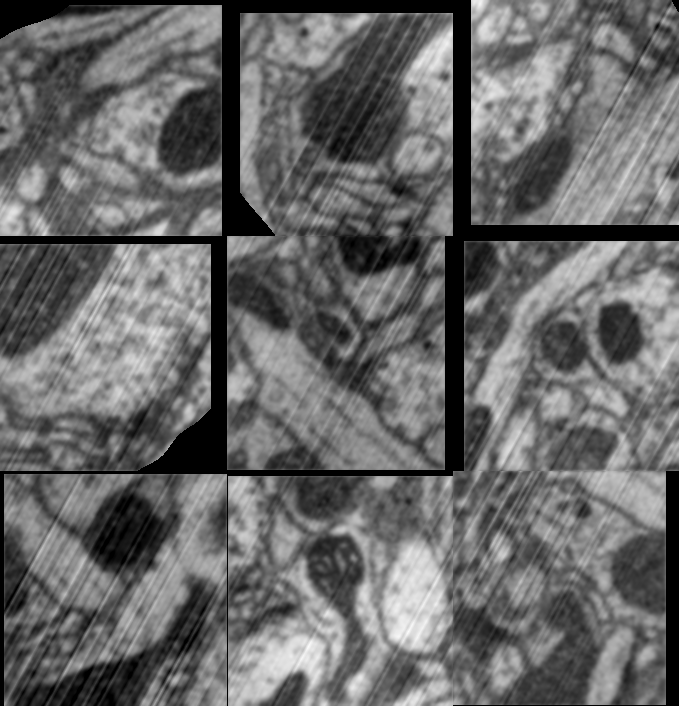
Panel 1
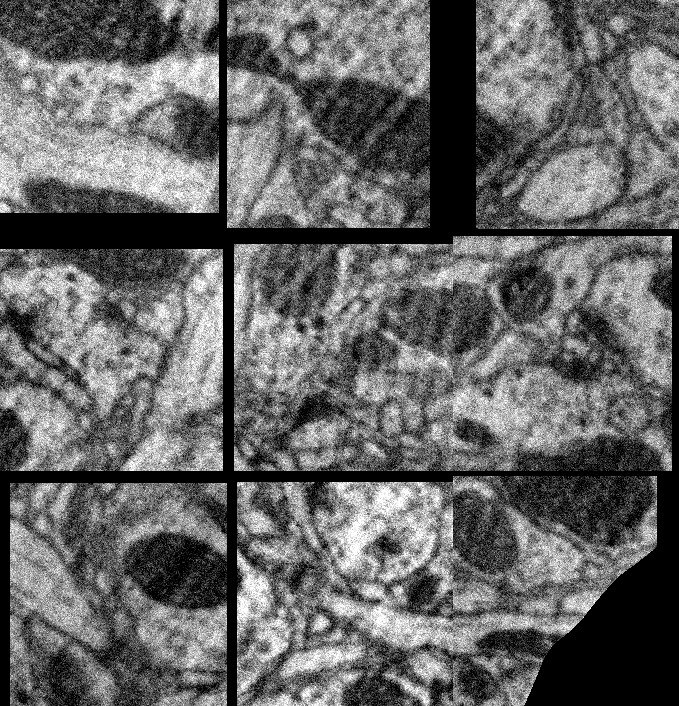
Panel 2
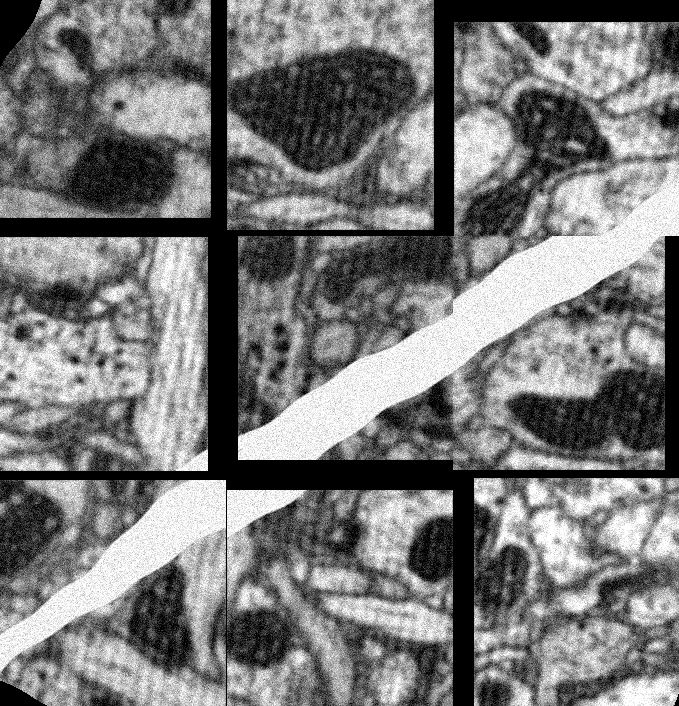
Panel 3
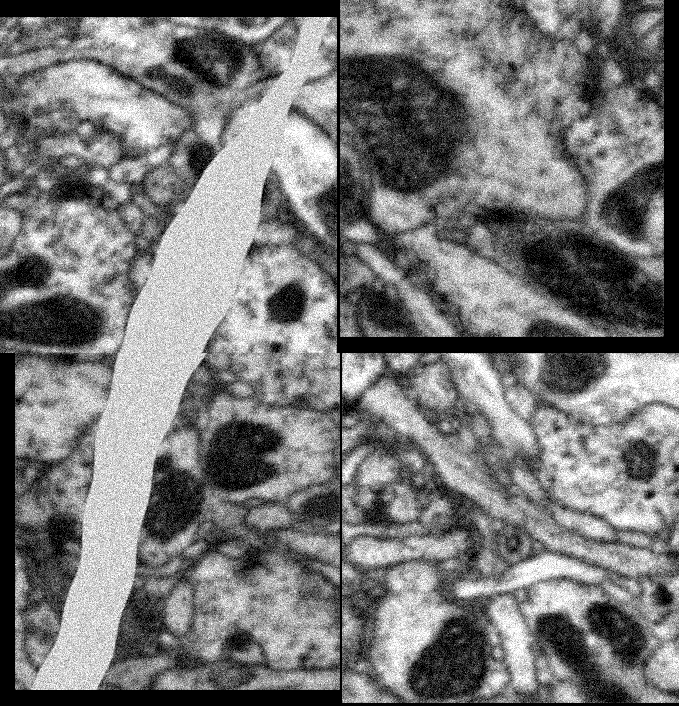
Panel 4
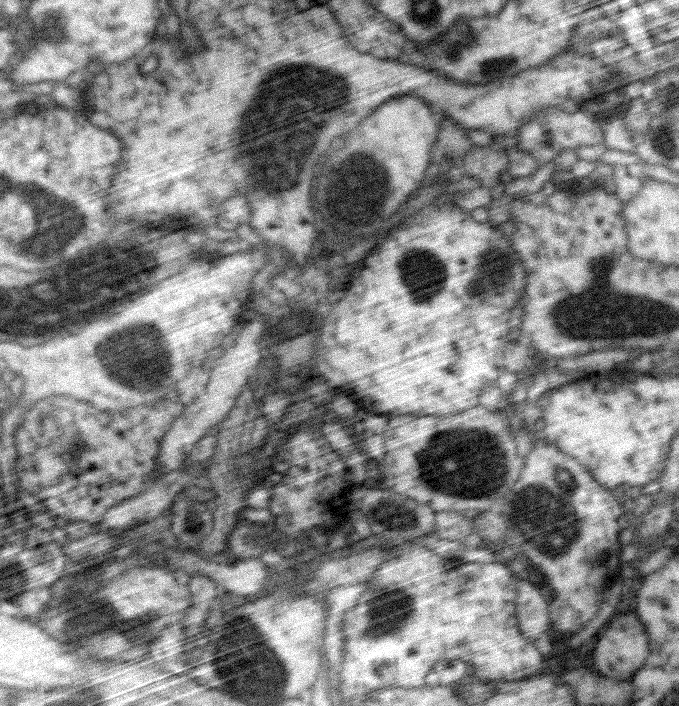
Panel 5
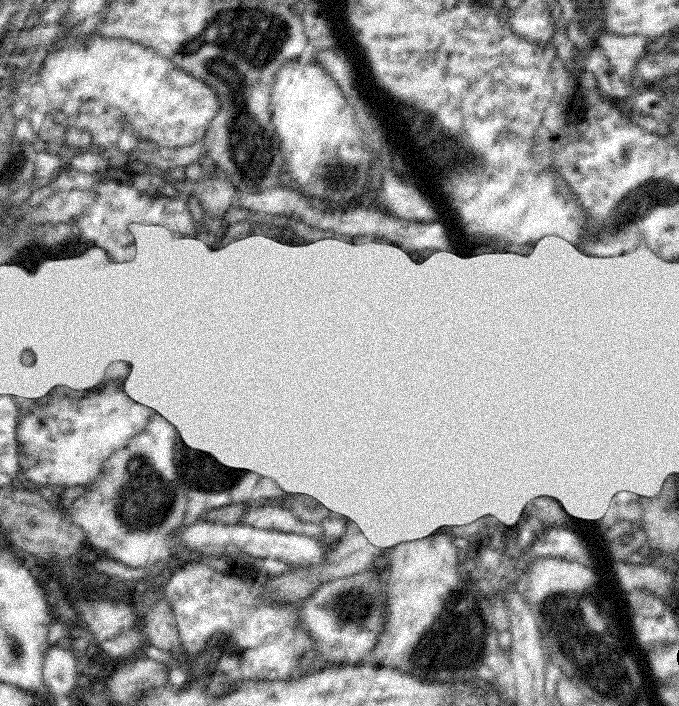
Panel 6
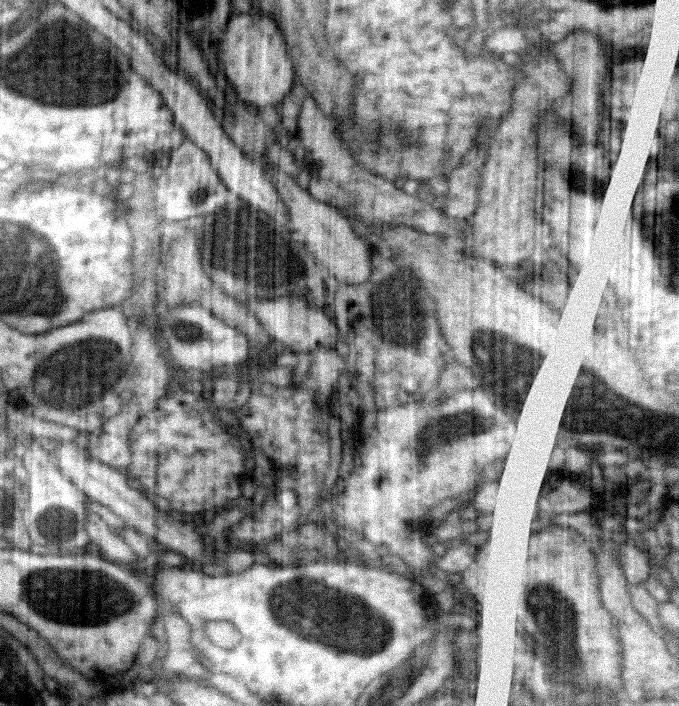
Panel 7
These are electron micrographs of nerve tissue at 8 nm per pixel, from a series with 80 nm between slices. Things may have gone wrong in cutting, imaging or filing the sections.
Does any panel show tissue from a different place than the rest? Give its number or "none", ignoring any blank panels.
none

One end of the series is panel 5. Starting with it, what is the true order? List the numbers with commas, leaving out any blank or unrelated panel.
5, 4, 6, 3, 1, 2, 7

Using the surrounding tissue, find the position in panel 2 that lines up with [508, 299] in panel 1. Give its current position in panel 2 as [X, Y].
[394, 660]

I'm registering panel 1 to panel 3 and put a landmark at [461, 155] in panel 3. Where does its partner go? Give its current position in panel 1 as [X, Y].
[410, 586]

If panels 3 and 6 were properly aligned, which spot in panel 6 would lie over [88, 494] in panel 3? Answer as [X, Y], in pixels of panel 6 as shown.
[528, 571]

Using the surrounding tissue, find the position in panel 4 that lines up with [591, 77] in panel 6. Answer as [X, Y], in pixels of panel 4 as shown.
[607, 54]

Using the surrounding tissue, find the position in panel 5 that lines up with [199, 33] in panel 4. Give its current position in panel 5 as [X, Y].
[469, 19]

